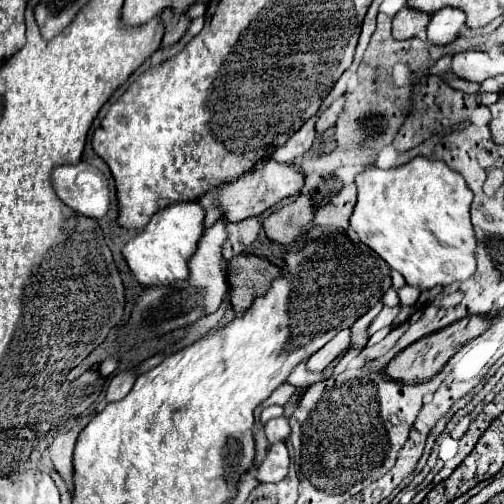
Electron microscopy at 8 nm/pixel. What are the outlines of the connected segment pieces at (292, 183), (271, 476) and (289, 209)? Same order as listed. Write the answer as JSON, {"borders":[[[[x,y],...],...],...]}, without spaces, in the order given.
{"borders":[[[[266,161],[264,167],[244,173],[242,177],[238,177],[232,183],[220,185],[218,203],[224,209],[224,219],[236,223],[236,221],[244,221],[248,217],[256,217],[256,215],[264,213],[268,207],[280,203],[286,197],[298,195],[302,187],[304,187],[304,173],[298,167],[286,165],[286,163],[276,163],[276,161]]],[[[276,443],[268,449],[264,463],[256,469],[260,483],[276,483],[288,475],[288,449],[284,443]]],[[[298,195],[292,203],[274,211],[264,219],[264,231],[270,241],[284,247],[292,247],[308,233],[308,225],[314,219],[314,207],[310,195]]]]}

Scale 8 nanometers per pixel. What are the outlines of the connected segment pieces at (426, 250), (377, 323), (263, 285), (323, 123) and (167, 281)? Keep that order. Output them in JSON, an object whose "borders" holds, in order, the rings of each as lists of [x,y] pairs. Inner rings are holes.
{"borders":[[[[414,157],[412,161],[394,169],[378,169],[376,165],[368,165],[362,173],[356,175],[356,185],[358,201],[350,217],[350,227],[358,233],[364,245],[376,251],[392,269],[400,271],[408,285],[424,291],[436,285],[444,287],[454,281],[464,281],[474,275],[476,239],[470,223],[472,191],[464,177],[458,175],[458,171],[452,171],[438,159]]],[[[384,307],[384,309],[378,313],[378,317],[374,319],[374,323],[370,325],[368,333],[372,335],[372,333],[376,333],[376,331],[378,331],[378,329],[382,329],[382,327],[390,327],[398,313],[400,313],[400,307]]],[[[240,255],[228,263],[230,305],[234,311],[246,311],[256,297],[266,295],[270,283],[282,275],[282,269],[256,255]]],[[[338,97],[326,111],[322,111],[318,115],[318,121],[316,121],[316,133],[324,133],[328,127],[332,127],[336,121],[338,121],[338,115],[342,113],[342,107],[346,103],[346,97]]],[[[200,201],[174,203],[158,211],[150,223],[124,247],[124,259],[132,269],[138,283],[146,287],[172,285],[174,281],[188,279],[188,259],[194,255],[196,245],[204,233],[204,207]]]]}

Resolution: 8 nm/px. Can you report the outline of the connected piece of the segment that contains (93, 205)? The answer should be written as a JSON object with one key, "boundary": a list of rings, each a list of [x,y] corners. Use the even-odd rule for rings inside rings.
{"boundary":[[[86,161],[56,167],[52,171],[52,187],[56,195],[80,215],[100,219],[108,211],[108,179],[100,169],[88,165]]]}

